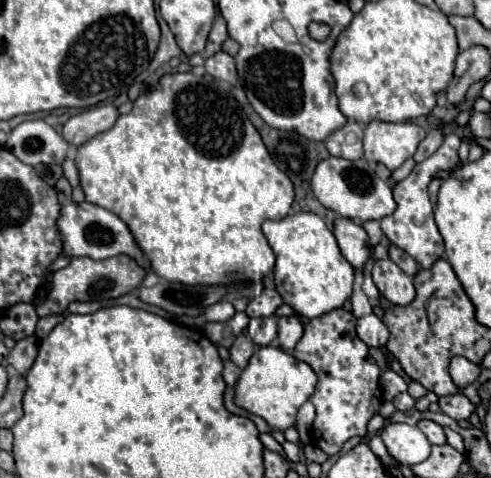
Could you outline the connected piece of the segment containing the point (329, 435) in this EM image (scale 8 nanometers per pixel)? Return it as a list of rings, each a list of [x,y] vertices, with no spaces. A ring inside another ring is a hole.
[[[336,308],[304,326],[304,336],[292,350],[292,356],[310,364],[318,374],[318,384],[310,402],[316,408],[312,426],[312,444],[322,448],[328,456],[336,454],[352,436],[364,436],[368,420],[382,404],[378,384],[380,368],[368,354],[368,346],[356,336],[356,318],[344,308]]]

